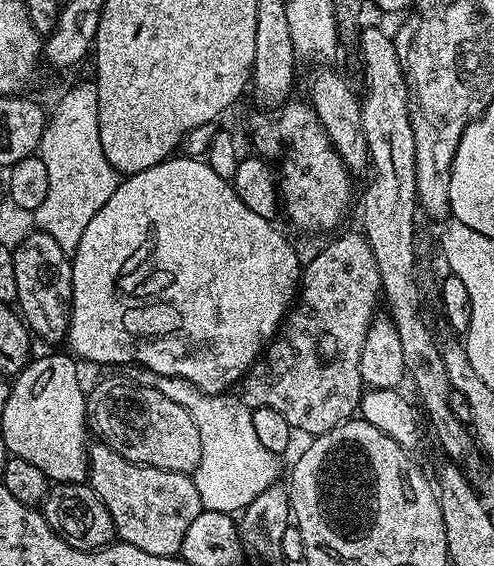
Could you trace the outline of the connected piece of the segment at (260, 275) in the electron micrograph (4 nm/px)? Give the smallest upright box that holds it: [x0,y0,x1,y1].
[65,157,300,395]

